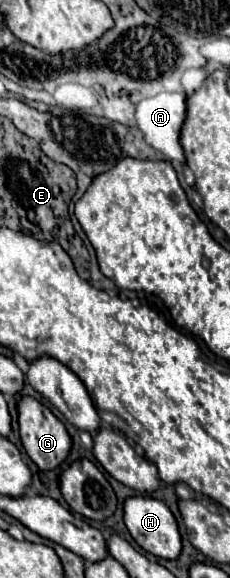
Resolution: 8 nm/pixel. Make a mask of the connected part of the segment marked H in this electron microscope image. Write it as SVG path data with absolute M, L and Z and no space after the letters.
M131 497L125 501L125 525L131 533L131 537L139 543L139 547L155 557L175 561L181 555L181 533L177 519L169 511L169 507L163 501L151 499L151 497Z

